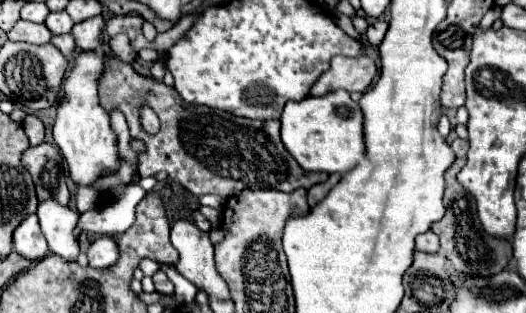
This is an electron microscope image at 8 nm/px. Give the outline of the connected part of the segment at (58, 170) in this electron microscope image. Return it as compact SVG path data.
M42 143L38 147L28 147L22 153L22 165L34 179L38 201L56 199L60 205L68 205L70 191L66 187L62 157L54 145Z

